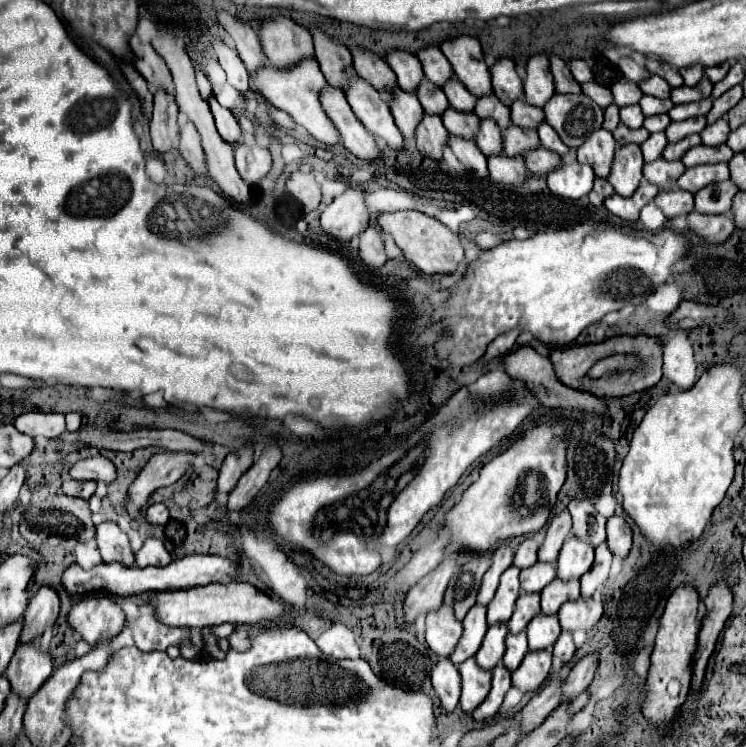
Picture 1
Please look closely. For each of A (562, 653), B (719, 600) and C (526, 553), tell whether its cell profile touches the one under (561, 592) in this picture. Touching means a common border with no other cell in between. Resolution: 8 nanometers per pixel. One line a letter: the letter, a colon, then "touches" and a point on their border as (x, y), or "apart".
A: apart
B: apart
C: apart

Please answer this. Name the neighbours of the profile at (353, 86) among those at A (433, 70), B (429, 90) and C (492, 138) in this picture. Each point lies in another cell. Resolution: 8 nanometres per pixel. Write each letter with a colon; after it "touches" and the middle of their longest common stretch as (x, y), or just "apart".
A: apart
B: apart
C: apart

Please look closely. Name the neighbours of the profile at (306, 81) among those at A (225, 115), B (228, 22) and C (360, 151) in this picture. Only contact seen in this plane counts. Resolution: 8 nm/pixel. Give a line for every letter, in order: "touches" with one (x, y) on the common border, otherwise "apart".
A: apart
B: touches (260, 68)
C: touches (326, 113)

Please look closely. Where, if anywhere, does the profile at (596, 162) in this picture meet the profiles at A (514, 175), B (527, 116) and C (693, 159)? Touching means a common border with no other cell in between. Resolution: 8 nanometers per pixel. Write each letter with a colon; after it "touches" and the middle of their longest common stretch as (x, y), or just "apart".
A: apart
B: apart
C: apart

